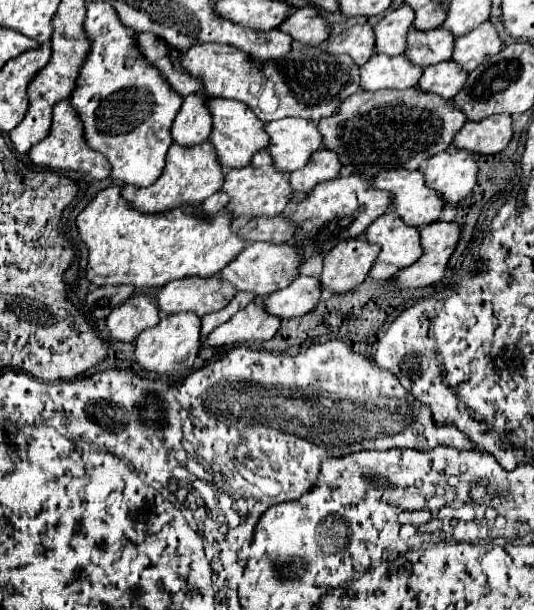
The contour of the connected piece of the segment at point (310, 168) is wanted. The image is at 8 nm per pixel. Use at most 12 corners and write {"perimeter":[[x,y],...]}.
{"perimeter":[[327,148],[311,154],[303,168],[289,174],[295,192],[337,178],[339,158]]}

